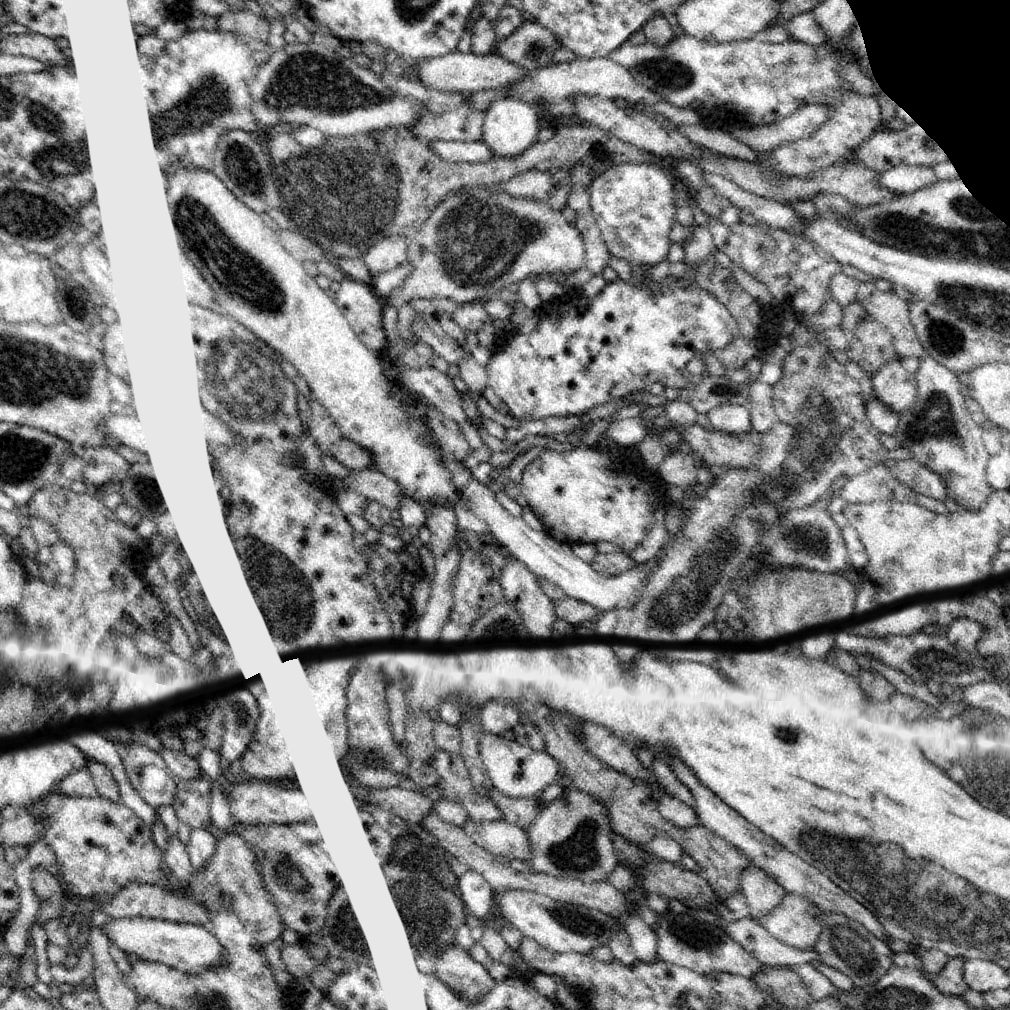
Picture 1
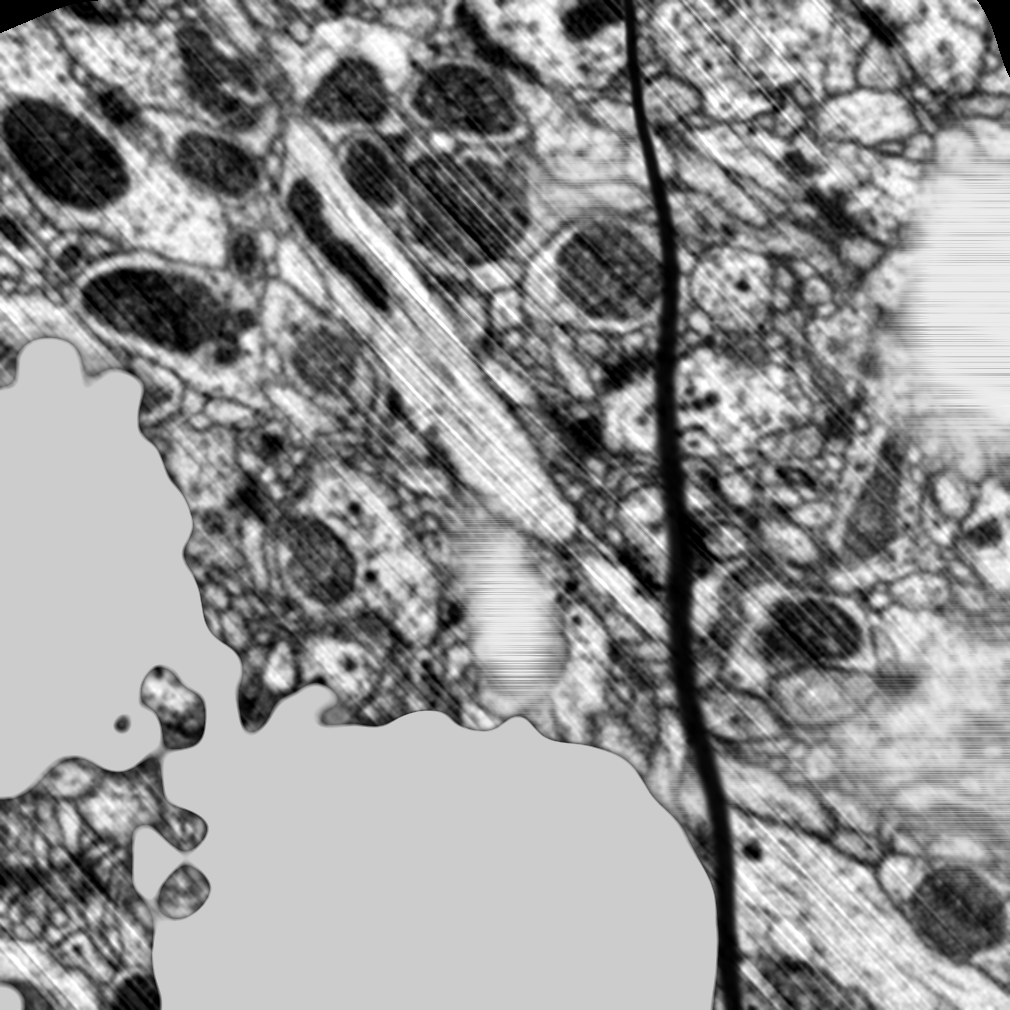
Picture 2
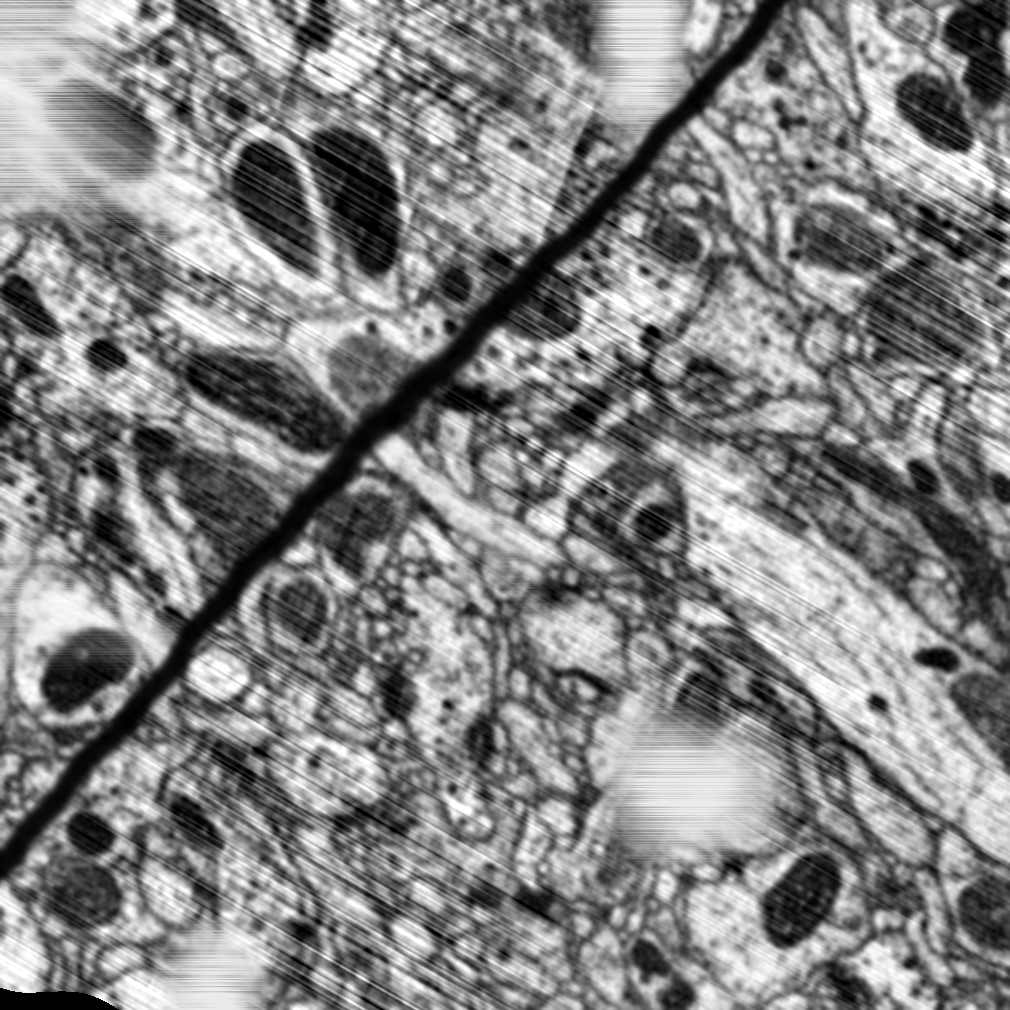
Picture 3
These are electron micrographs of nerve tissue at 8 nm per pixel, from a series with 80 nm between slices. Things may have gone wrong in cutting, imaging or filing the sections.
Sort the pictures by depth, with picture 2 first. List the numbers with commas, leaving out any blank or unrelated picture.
2, 1, 3

